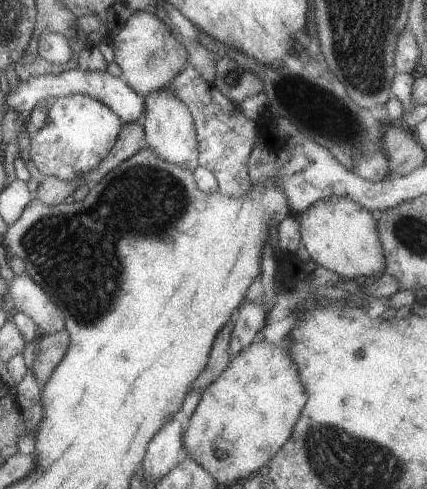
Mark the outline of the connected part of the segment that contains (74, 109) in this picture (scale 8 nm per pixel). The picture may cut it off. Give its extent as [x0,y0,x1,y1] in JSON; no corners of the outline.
[29,93,121,182]

